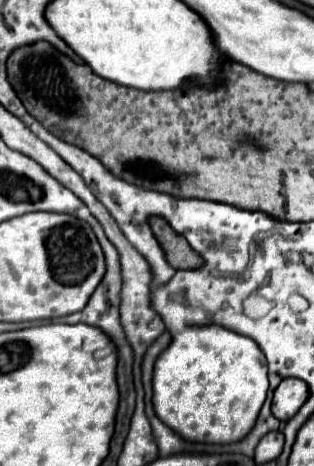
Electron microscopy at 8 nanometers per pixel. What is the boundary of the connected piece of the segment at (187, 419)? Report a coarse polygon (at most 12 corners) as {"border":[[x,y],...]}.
{"border":[[186,327],[154,365],[154,413],[194,443],[256,425],[252,339]]}

